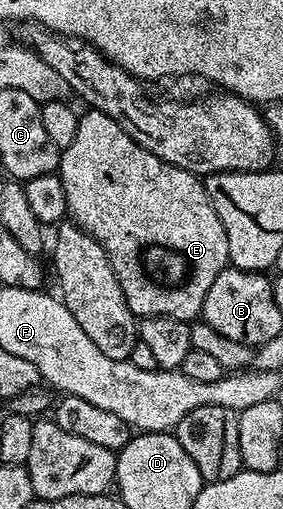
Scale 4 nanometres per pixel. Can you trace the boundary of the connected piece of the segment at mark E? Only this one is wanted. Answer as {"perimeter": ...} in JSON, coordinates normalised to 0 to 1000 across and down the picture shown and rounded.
{"perimeter":[[[311,214],[286,220],[279,232],[261,281],[216,299],[205,334],[219,367],[233,367],[240,426],[367,487],[431,564],[431,580],[445,580],[445,595],[488,627],[611,623],[689,633],[721,613],[728,572],[742,572],[756,548],[813,521],[799,454],[728,383],[717,354],[488,289],[389,226]]]}

